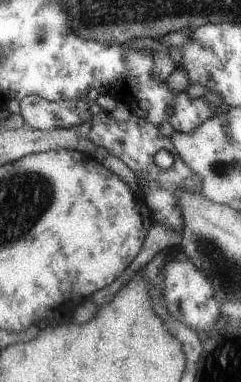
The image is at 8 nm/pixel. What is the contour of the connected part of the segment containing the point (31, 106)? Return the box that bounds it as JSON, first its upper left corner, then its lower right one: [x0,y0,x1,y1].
[18,95,92,129]

